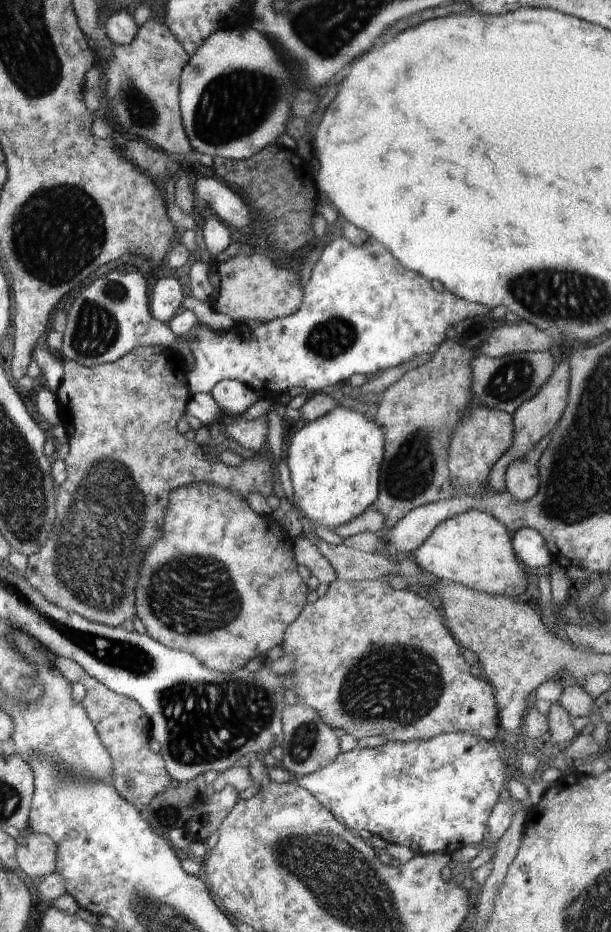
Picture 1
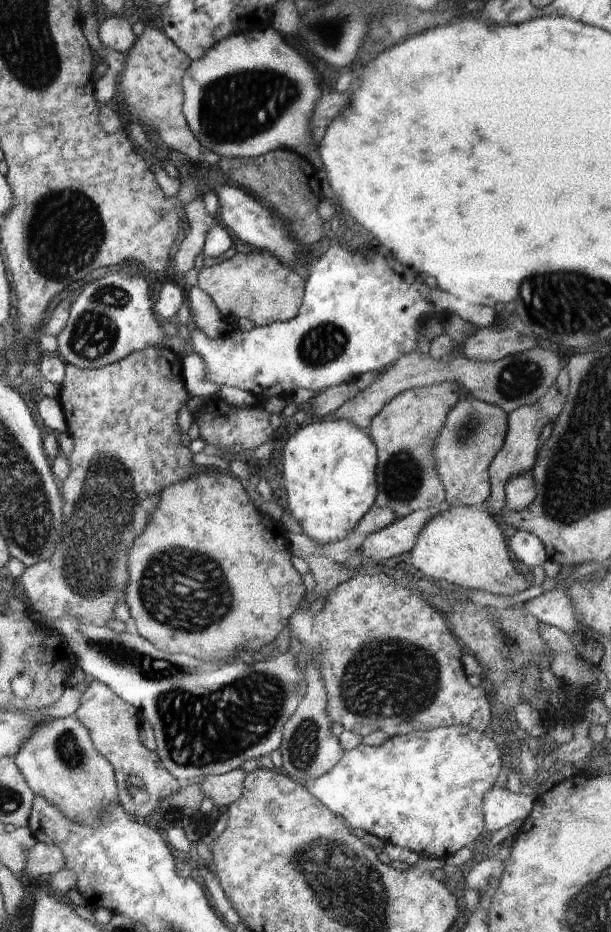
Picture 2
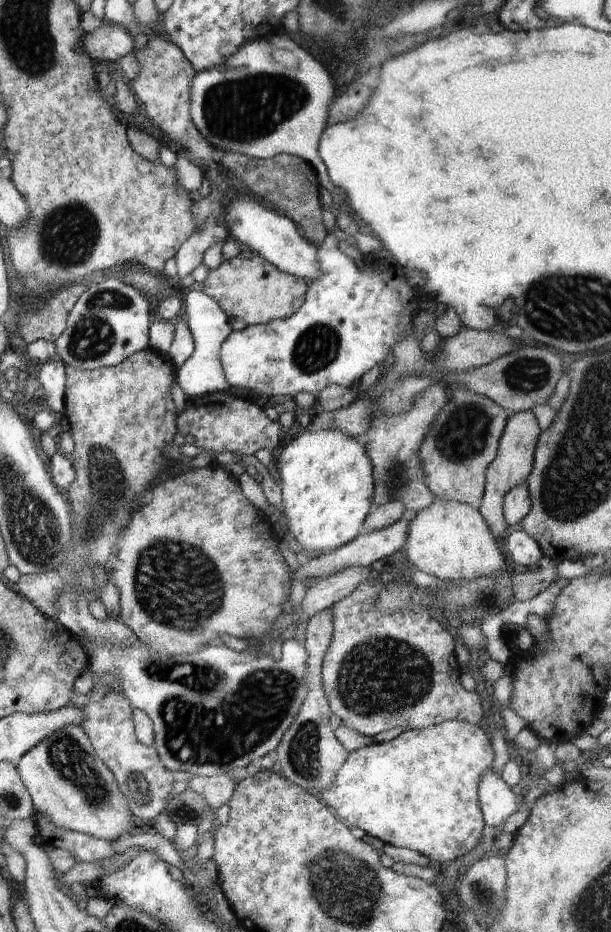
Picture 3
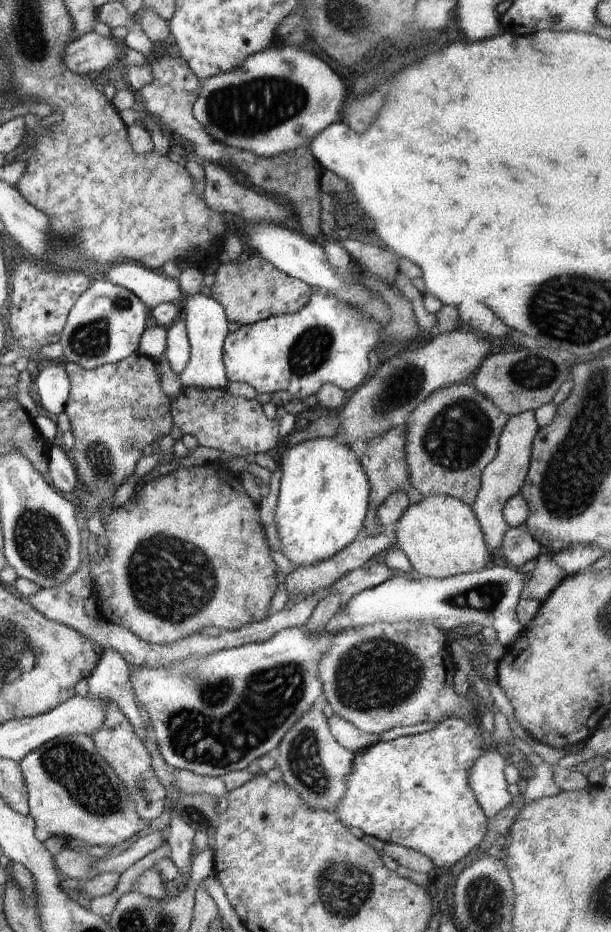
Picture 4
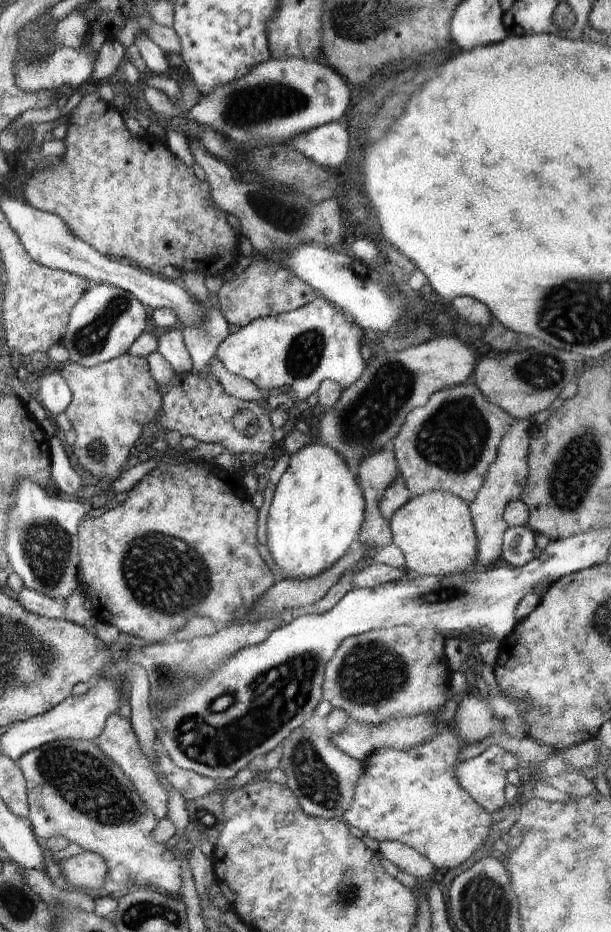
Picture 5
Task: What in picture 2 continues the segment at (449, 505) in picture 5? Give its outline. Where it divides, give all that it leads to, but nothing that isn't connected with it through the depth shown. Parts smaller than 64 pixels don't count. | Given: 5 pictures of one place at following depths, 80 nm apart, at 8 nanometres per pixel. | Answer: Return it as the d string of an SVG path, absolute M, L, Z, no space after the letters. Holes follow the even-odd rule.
M460 505L434 515L420 529L409 555L412 566L430 580L443 578L490 594L513 595L529 588L526 577L514 568L500 526L484 507Z

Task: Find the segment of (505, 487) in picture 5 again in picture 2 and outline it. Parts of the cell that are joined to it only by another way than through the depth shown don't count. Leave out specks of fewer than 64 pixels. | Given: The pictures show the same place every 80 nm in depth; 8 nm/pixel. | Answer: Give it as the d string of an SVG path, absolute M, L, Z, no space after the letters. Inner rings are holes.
M562 368L557 376L556 382L540 400L532 406L523 406L507 414L508 428L501 449L496 453L489 466L489 483L491 491L484 505L486 512L493 517L501 516L505 507L506 483L516 475L532 471L534 462L538 458L540 447L540 432L543 424L548 420L554 420L562 412L569 391L569 374L566 368Z

